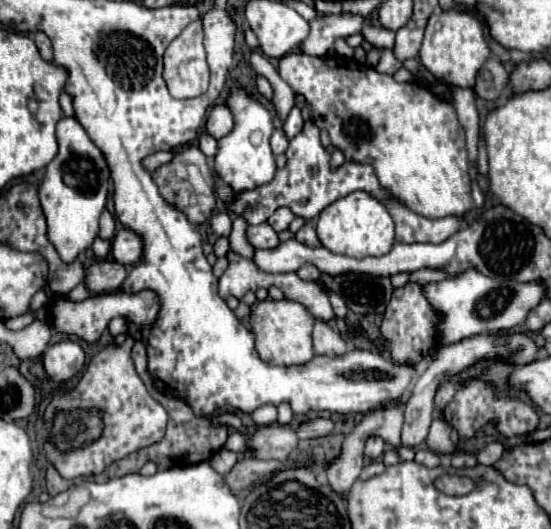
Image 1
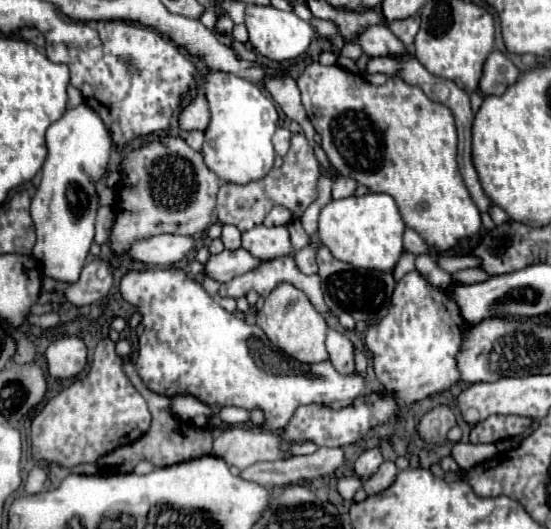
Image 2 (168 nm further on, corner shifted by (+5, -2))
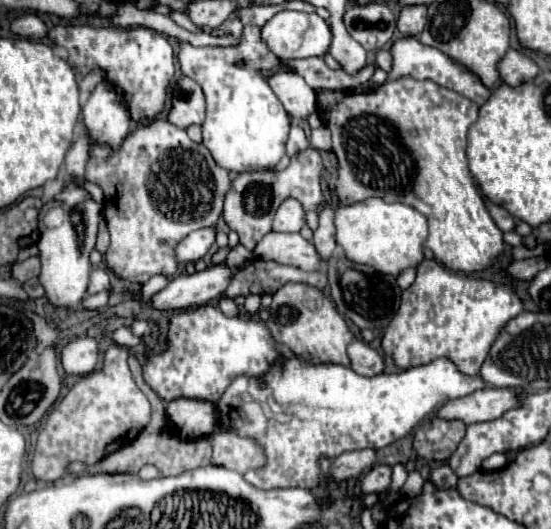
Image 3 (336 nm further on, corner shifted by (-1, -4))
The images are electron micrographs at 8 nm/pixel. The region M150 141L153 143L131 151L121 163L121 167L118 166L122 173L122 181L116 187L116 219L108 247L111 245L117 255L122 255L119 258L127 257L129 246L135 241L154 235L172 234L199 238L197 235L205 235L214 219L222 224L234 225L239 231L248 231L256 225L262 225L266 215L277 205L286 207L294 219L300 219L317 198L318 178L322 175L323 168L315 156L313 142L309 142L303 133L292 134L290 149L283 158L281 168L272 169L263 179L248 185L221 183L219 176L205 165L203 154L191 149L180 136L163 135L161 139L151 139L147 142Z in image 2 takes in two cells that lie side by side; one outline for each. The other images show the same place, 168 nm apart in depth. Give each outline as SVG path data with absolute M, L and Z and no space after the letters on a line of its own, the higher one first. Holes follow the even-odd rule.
M303 133L292 134L290 149L283 158L281 168L272 169L263 179L248 185L220 184L213 217L215 221L234 225L242 232L262 225L266 215L277 205L286 207L294 219L300 219L317 198L318 178L322 170L314 153L313 142L309 142Z
M163 135L161 139L151 139L149 145L131 151L125 161L118 166L122 173L122 181L116 187L116 219L110 233L108 247L111 245L113 251L119 258L126 258L129 246L139 239L148 239L154 235L172 234L199 238L197 235L205 235L209 224L214 221L214 207L220 180L205 165L203 154L191 149L182 137Z

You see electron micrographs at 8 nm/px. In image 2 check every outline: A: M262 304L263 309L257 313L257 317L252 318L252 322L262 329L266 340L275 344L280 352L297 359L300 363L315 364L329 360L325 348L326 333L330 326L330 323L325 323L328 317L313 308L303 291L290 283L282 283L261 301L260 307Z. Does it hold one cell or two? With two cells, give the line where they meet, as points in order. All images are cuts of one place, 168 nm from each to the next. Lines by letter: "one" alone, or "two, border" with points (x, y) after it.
A: one

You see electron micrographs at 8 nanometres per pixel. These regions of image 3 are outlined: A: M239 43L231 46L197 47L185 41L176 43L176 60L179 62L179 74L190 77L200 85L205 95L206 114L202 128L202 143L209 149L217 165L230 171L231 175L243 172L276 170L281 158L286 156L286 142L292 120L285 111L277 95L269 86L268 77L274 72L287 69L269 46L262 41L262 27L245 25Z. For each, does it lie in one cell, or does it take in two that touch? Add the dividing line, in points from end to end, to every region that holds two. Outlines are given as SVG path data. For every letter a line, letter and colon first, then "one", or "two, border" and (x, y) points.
A: one

